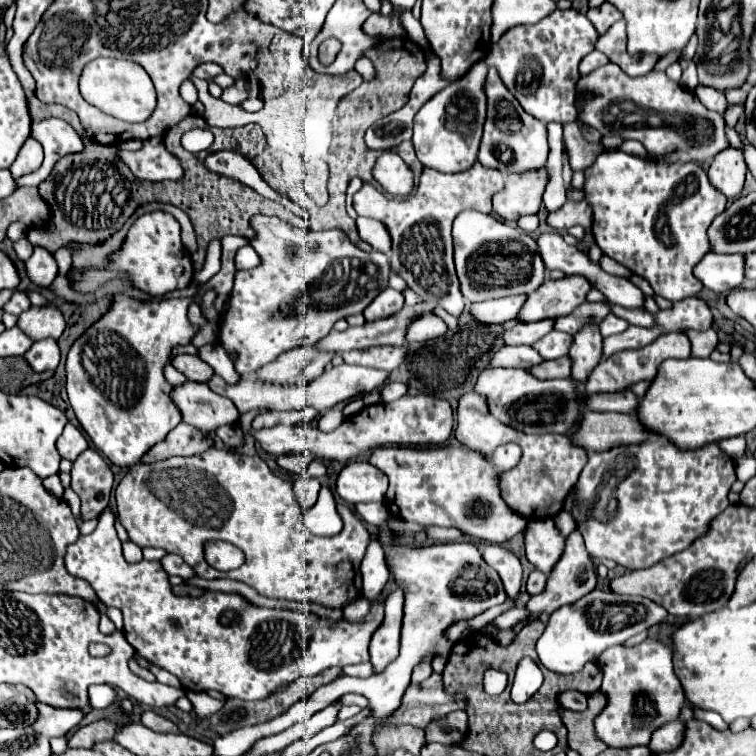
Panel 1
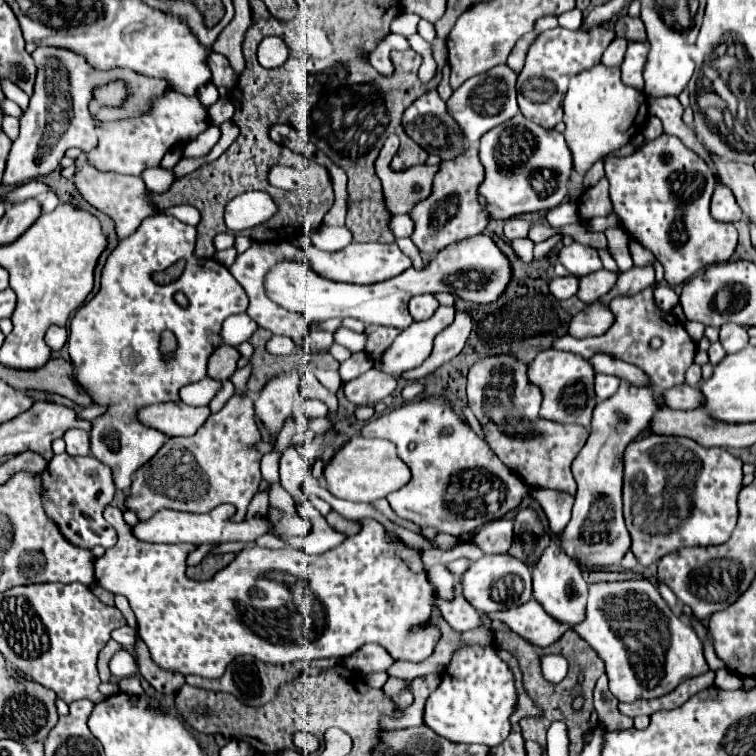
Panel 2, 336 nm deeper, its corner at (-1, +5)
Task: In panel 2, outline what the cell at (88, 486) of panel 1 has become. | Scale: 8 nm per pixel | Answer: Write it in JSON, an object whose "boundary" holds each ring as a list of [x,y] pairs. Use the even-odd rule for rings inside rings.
{"boundary":[[[54,456],[48,468],[42,472],[42,484],[46,486],[46,510],[48,516],[58,524],[60,532],[80,548],[92,550],[96,544],[110,548],[116,544],[114,528],[102,518],[104,508],[114,498],[114,480],[110,468],[94,456]]]}

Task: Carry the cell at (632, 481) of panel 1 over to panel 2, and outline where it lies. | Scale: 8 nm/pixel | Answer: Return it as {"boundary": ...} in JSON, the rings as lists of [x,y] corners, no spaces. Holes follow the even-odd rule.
{"boundary":[[[646,436],[632,440],[624,452],[624,520],[632,536],[632,552],[642,566],[658,562],[662,556],[684,546],[716,546],[724,544],[736,526],[736,496],[742,486],[742,460],[732,456],[726,448],[704,448],[690,438],[678,436]],[[678,466],[684,472],[694,472],[696,482],[692,490],[692,506],[686,518],[670,512],[670,508],[656,508],[654,500],[668,486],[668,470]]]}

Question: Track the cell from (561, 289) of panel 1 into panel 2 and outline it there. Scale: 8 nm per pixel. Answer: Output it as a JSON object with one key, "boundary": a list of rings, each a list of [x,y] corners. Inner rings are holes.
{"boundary":[[[600,270],[600,272],[592,272],[584,278],[580,278],[580,286],[576,296],[584,302],[584,304],[592,304],[594,300],[598,300],[600,296],[604,296],[614,284],[616,284],[618,274],[608,272],[608,270]]]}

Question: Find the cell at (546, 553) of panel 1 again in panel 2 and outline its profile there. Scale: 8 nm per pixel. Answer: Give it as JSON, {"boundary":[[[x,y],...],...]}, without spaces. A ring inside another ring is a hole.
{"boundary":[[[534,488],[530,490],[532,498],[540,504],[540,508],[544,510],[546,518],[548,518],[548,526],[552,534],[560,534],[562,528],[566,528],[568,520],[570,520],[570,510],[574,504],[574,498],[566,492],[558,492],[558,490],[542,490],[542,488]]]}

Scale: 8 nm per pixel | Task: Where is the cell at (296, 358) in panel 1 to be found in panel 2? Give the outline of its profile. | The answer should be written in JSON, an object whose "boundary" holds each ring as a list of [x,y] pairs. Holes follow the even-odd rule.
{"boundary":[[[234,394],[232,400],[206,424],[188,438],[168,438],[166,444],[134,474],[126,508],[136,512],[138,520],[150,520],[162,508],[202,514],[220,504],[234,504],[234,522],[248,518],[248,506],[262,482],[260,458],[256,450],[248,450],[260,440],[254,420],[254,398],[250,394]]]}

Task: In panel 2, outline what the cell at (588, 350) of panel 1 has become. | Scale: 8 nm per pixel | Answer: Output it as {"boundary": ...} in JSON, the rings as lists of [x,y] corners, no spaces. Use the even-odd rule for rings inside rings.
{"boundary":[[[596,374],[594,376],[594,388],[596,388],[596,396],[598,400],[606,400],[608,396],[612,396],[618,390],[618,378],[616,376],[604,376],[604,374]]]}

